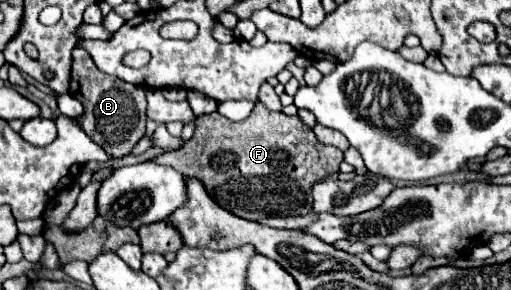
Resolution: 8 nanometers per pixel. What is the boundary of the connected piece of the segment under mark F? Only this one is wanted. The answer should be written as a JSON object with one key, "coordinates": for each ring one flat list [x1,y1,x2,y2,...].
{"coordinates":[[256,102,250,116,242,122,232,122,218,112,198,116,194,136,180,150,164,152,150,160,164,166,172,166,184,176,198,178,206,186,208,194,222,208,240,218,260,222,270,216,306,216,312,210,310,186,338,172,338,166,344,160,344,152,334,146,318,142,314,132,298,116,288,116,284,112,270,112,262,102]]}

